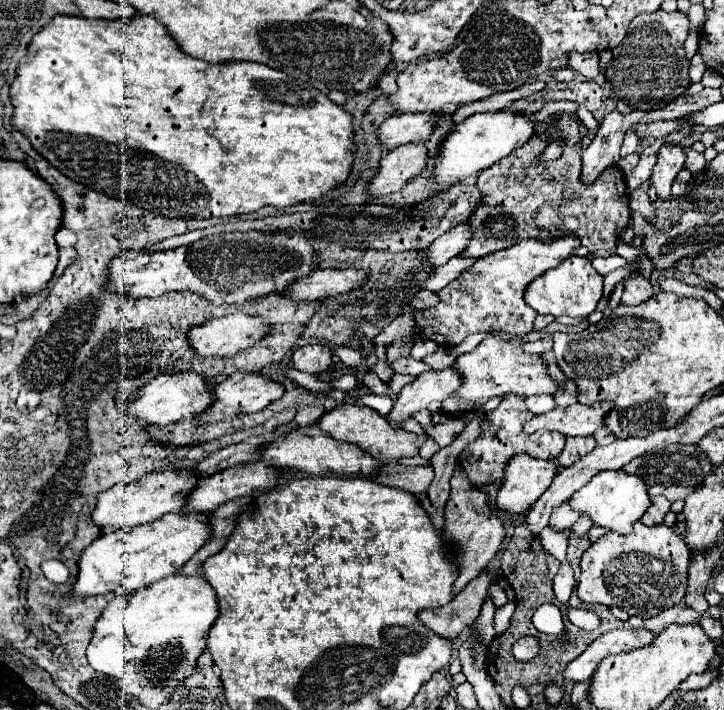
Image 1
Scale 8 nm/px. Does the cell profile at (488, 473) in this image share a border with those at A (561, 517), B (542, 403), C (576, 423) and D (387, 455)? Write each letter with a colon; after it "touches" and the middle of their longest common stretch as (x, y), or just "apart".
A: apart
B: touches (528, 407)
C: touches (541, 429)
D: apart

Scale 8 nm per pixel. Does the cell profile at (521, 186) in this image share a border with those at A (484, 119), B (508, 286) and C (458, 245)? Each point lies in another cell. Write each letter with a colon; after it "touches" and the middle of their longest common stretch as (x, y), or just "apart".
A: touches (505, 156)
B: touches (536, 240)
C: touches (470, 239)

